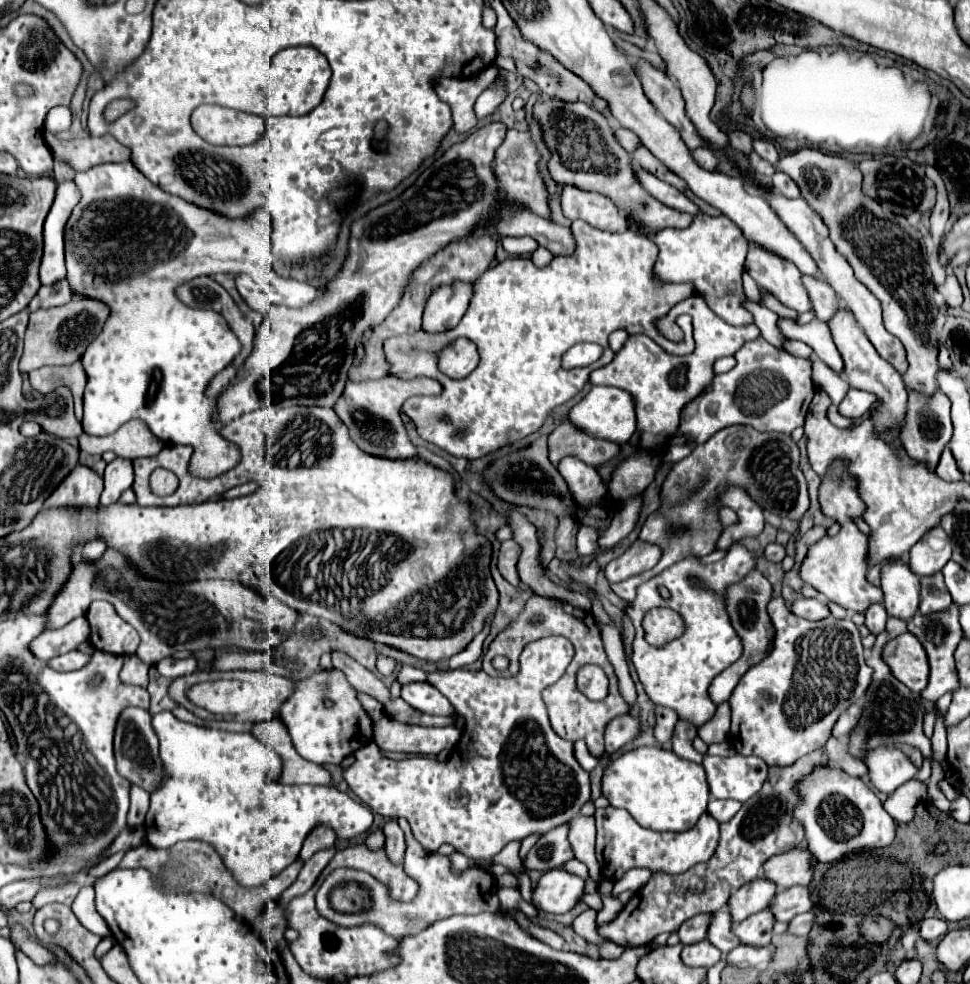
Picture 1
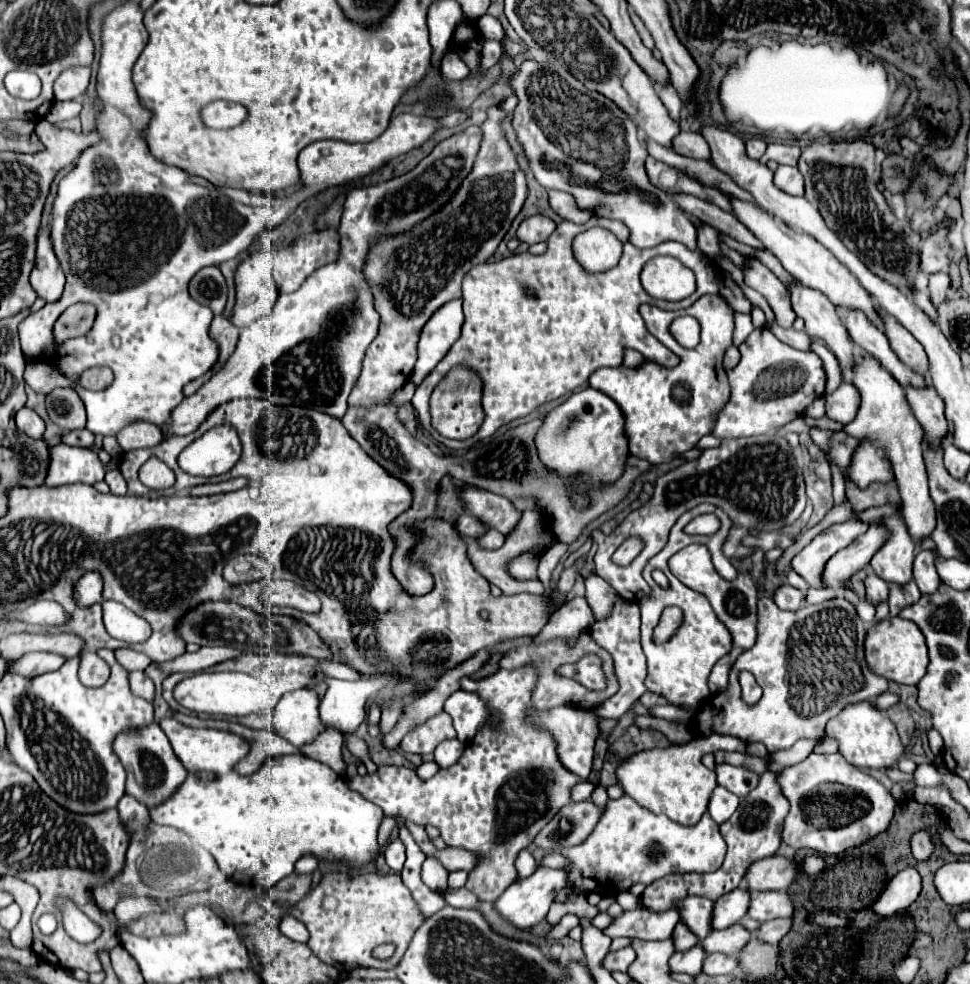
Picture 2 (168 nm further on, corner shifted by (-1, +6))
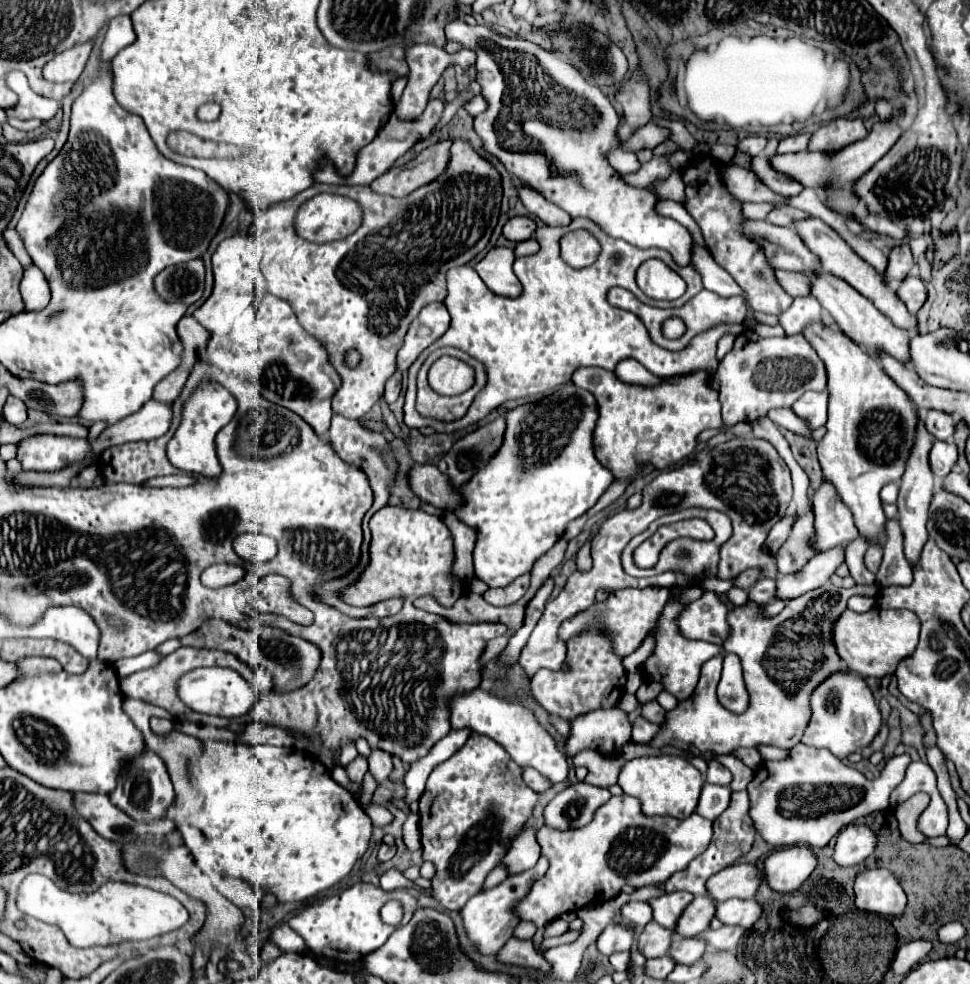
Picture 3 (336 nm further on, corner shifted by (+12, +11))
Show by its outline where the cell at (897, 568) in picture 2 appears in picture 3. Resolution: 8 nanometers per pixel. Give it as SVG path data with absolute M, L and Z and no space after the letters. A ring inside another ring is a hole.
M819 320L807 326L803 334L825 362L829 376L827 434L817 444L823 476L833 482L837 494L849 504L859 532L873 542L883 542L887 518L883 514L879 490L889 482L899 482L905 472L905 460L909 458L917 432L917 408L883 372L881 364L837 328L823 326Z

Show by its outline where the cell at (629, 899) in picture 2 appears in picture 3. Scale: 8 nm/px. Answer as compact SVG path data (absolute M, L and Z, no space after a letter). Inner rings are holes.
M671 892L671 894L663 894L659 898L649 900L651 908L653 908L653 920L657 924L661 924L663 928L673 930L677 918L681 916L681 912L685 910L685 906L693 900L693 894L689 892Z

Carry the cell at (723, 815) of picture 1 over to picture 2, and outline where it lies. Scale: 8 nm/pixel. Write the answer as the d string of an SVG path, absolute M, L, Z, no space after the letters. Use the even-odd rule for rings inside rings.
M716 787L714 793L712 793L712 797L710 797L708 813L712 815L712 819L716 823L724 823L738 809L738 805L740 805L740 799L734 793L730 793L724 787Z

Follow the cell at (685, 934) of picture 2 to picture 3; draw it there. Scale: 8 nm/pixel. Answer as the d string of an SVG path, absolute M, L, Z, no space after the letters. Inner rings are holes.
M649 922L641 934L639 934L639 952L645 958L661 958L669 952L673 940L673 932L669 932L667 928L661 928L657 922Z

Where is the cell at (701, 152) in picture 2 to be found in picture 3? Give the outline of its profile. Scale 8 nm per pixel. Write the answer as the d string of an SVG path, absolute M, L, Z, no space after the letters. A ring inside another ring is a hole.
M647 122L645 126L637 128L627 140L623 140L619 144L619 148L629 150L629 152L637 152L643 148L655 148L657 144L661 144L667 138L669 138L669 132L665 128L657 126L655 122Z

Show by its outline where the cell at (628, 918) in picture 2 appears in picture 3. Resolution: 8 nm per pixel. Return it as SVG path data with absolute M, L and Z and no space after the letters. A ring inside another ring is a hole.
M627 902L627 904L623 904L621 916L625 920L637 924L637 928L643 928L647 922L653 920L653 912L651 912L647 902Z

